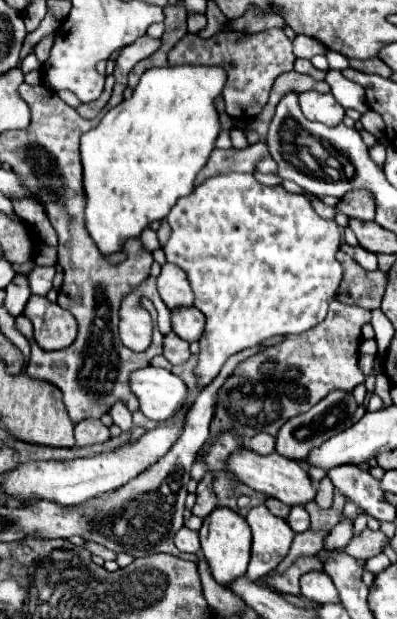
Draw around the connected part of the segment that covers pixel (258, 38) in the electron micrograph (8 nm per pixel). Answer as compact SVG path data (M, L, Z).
M280 28L264 30L258 34L244 32L220 32L212 38L200 38L196 34L186 34L170 52L170 66L178 64L196 64L196 66L220 66L226 70L226 84L222 98L226 102L226 114L234 120L252 120L256 118L264 104L268 102L270 88L274 80L294 68L296 56L292 54L292 42Z

